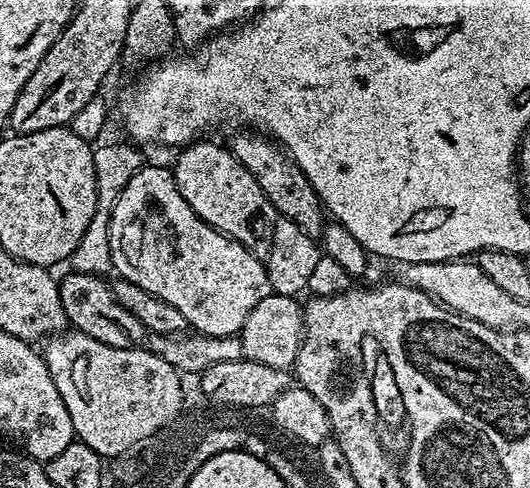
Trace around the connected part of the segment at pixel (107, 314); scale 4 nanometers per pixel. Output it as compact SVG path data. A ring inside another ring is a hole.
M66 272L66 275L61 275L58 291L60 292L60 300L64 304L67 323L75 331L86 333L93 340L98 340L100 344L111 345L112 348L132 349L141 347L147 341L148 331L144 328L144 324L140 324L140 320L136 320L136 316L132 316L132 312L128 312L128 308L124 308L124 304L120 304L120 300L116 300L111 283L106 281L105 277L97 274Z

